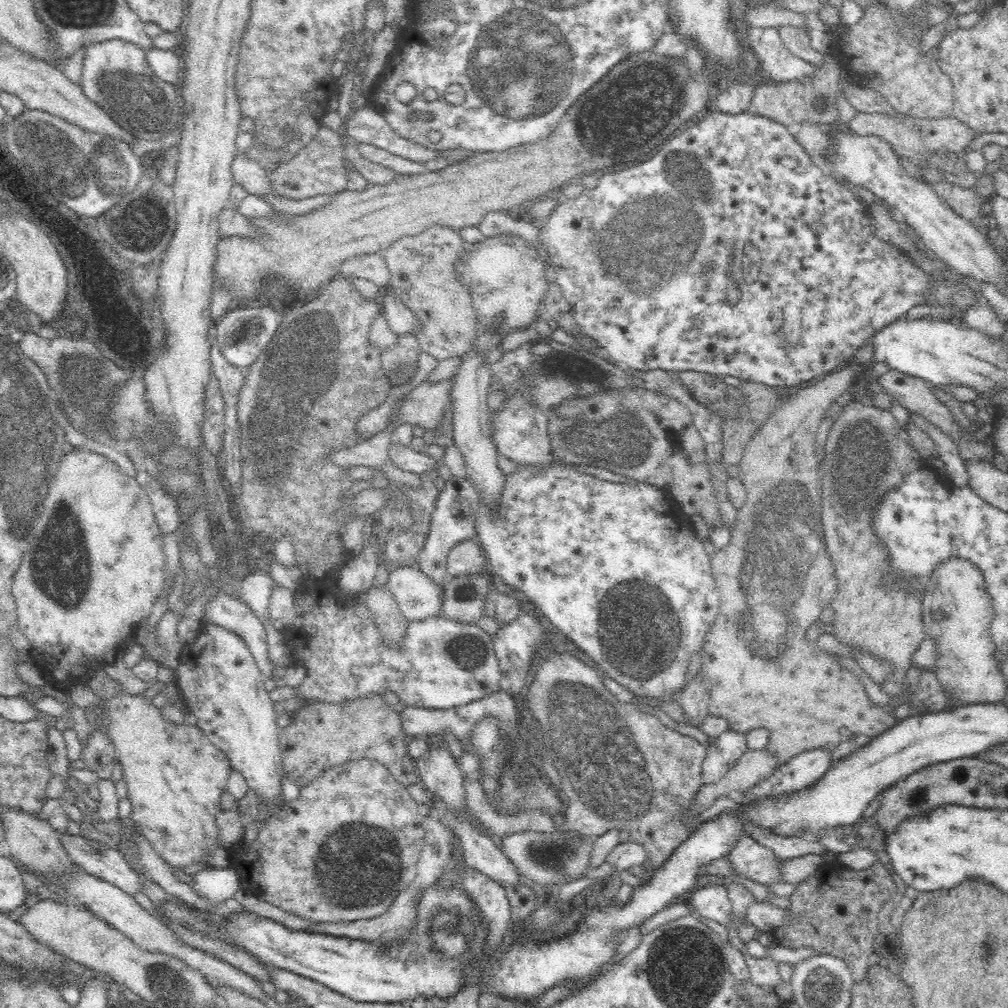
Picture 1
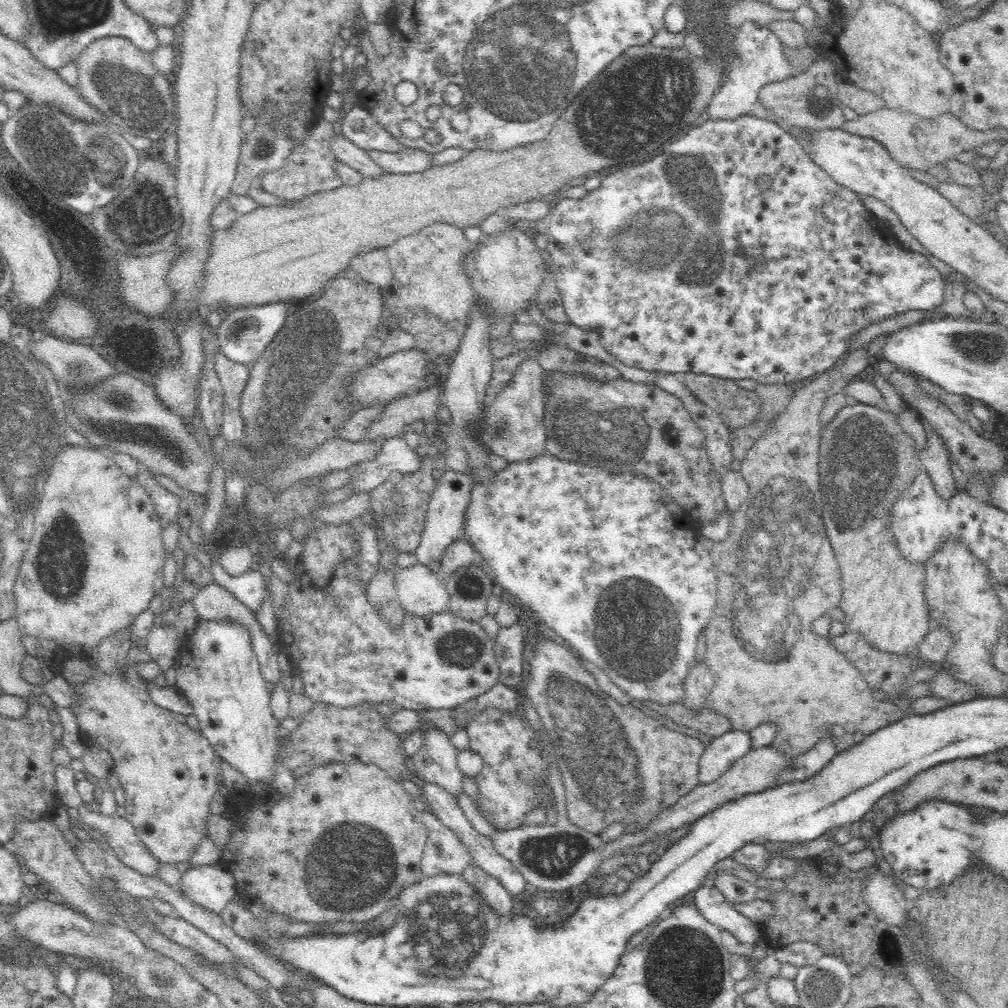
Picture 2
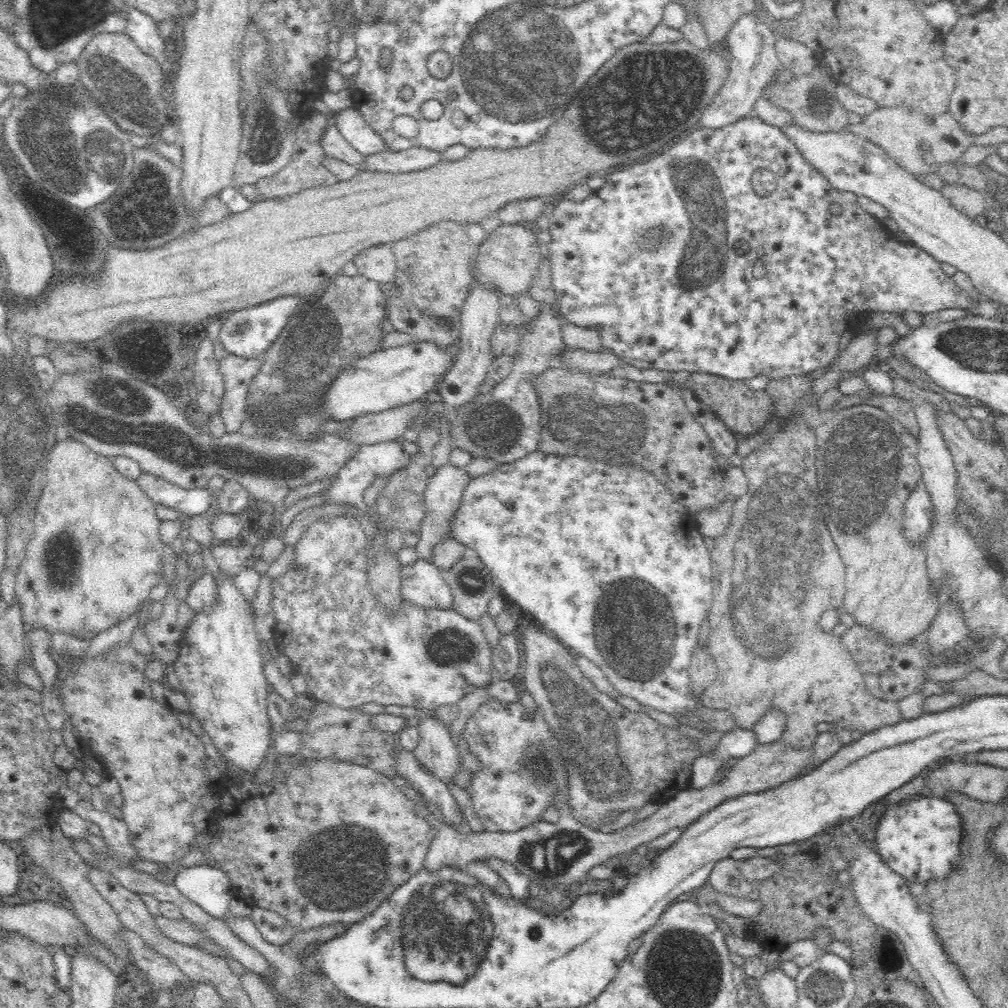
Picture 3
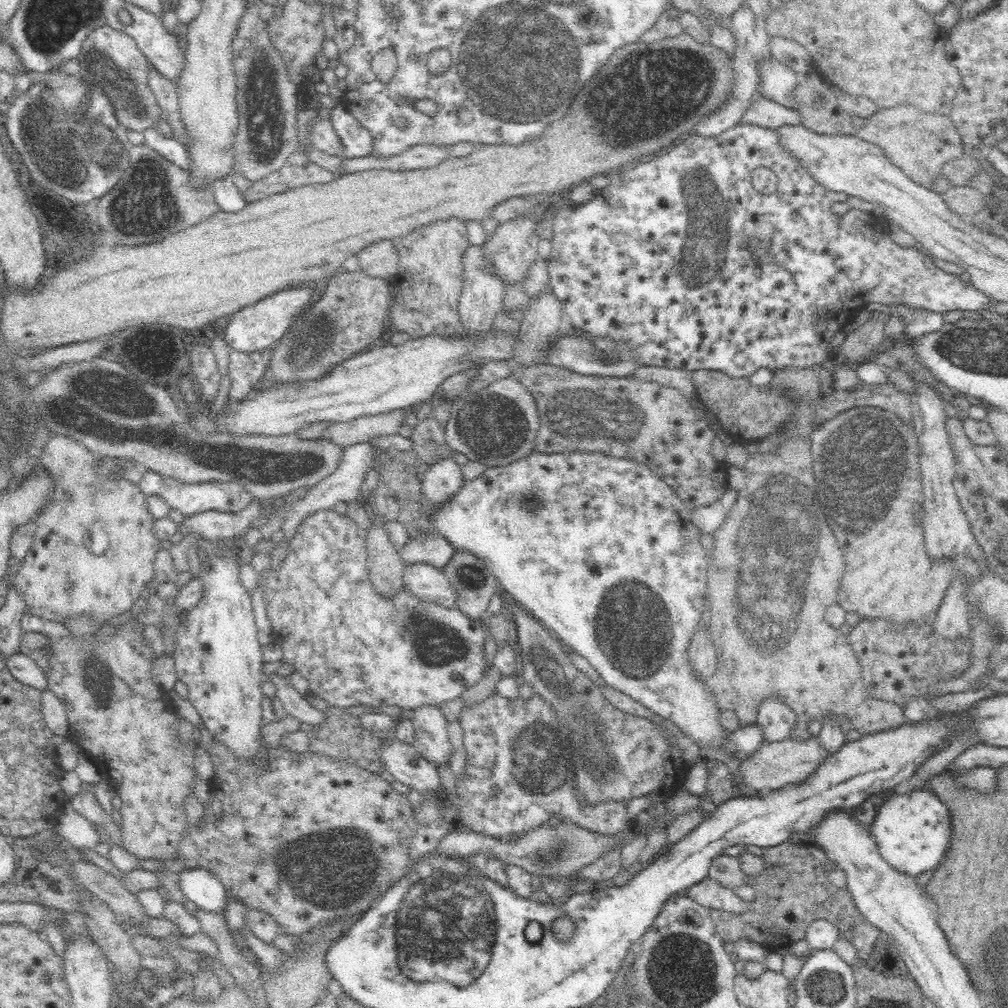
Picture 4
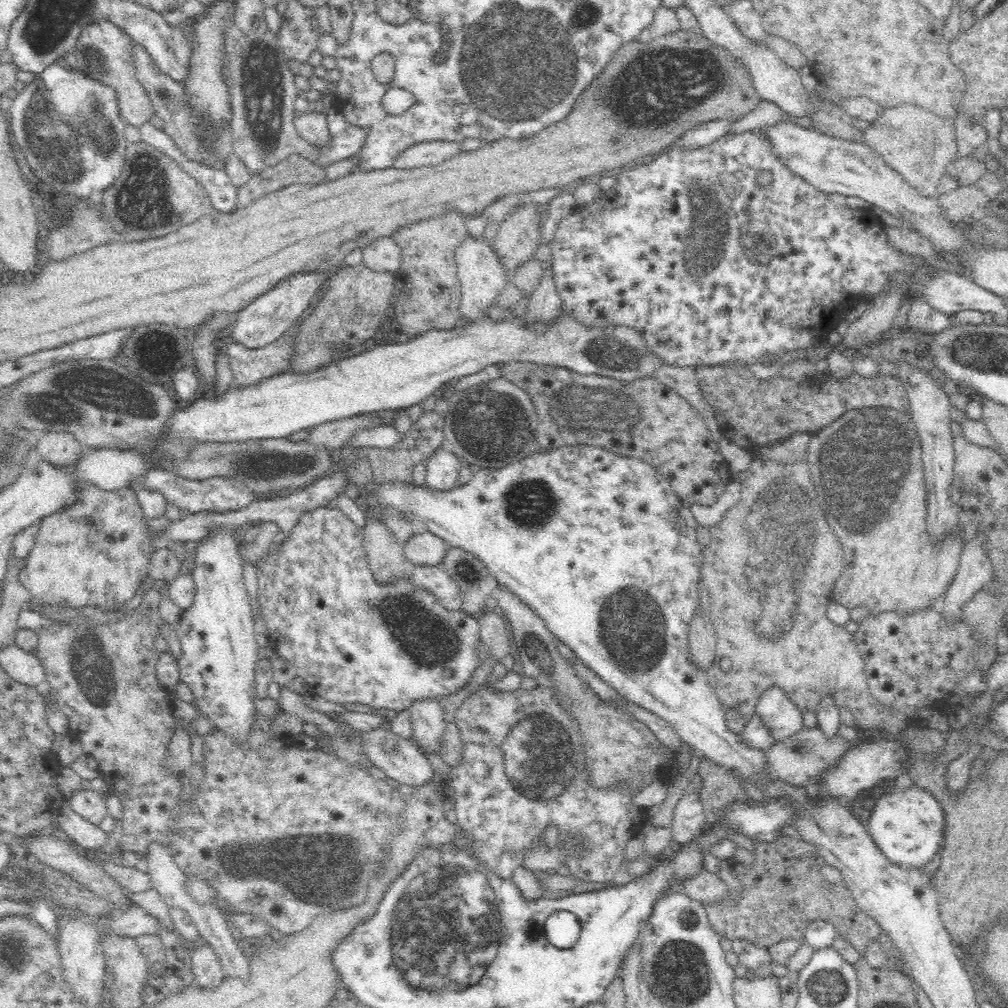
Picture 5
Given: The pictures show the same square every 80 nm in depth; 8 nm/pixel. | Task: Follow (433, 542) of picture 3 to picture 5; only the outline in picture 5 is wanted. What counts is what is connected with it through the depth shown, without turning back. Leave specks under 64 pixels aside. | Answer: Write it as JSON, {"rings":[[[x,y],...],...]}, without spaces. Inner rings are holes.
{"rings":[[[447,445],[438,447],[428,457],[425,466],[426,489],[448,491],[456,486],[461,460]]]}

